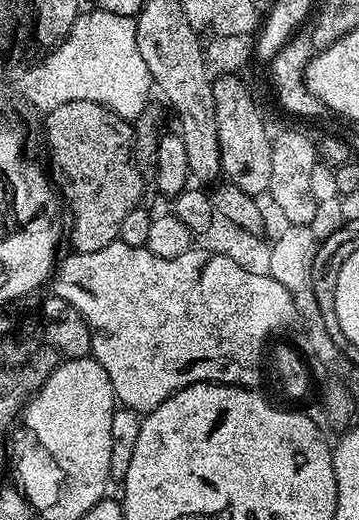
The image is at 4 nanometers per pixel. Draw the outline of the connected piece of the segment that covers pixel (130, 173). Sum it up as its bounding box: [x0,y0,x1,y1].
[44,100,144,254]

